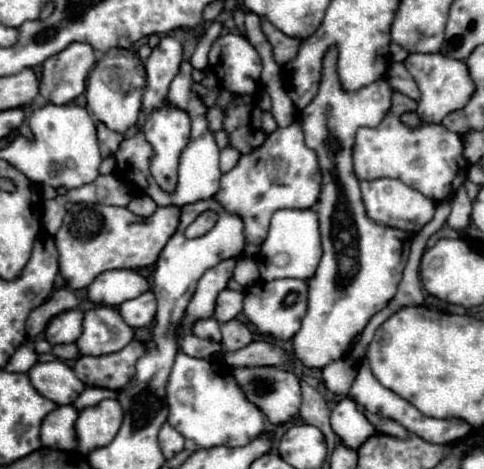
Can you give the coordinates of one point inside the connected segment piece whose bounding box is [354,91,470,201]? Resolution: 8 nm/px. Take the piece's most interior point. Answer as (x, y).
(431, 159)

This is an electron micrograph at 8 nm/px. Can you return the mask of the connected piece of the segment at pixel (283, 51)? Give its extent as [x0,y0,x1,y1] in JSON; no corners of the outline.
[262,19,302,67]

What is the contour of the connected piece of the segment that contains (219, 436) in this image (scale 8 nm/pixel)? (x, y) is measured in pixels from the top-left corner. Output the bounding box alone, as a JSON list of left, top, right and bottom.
[166,351,264,447]

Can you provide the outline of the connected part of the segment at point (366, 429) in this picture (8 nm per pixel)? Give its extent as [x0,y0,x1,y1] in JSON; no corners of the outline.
[330,399,376,449]

